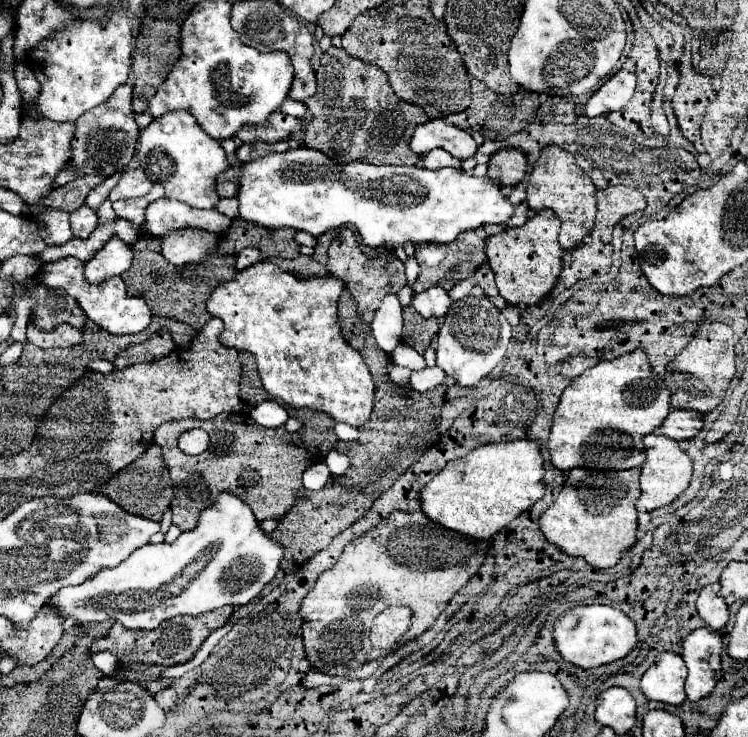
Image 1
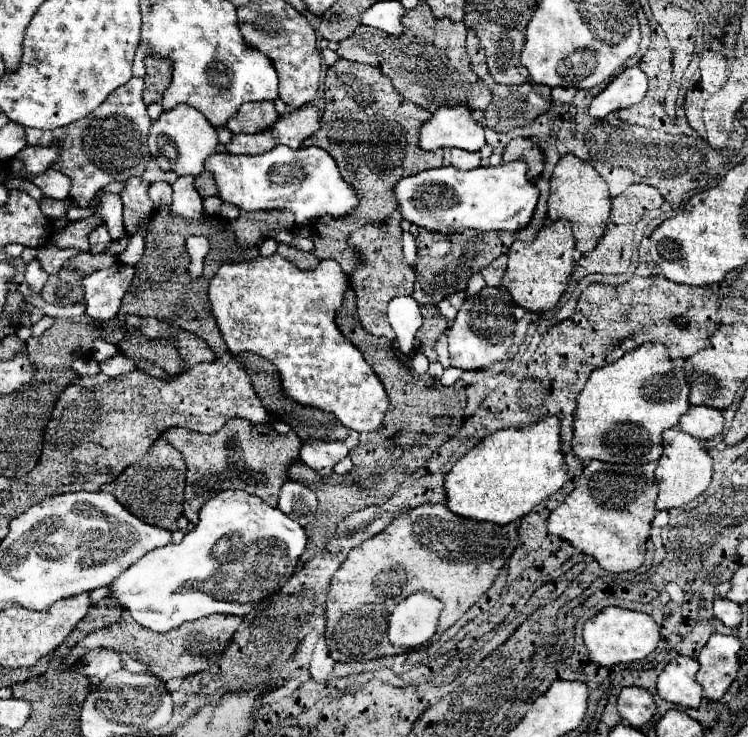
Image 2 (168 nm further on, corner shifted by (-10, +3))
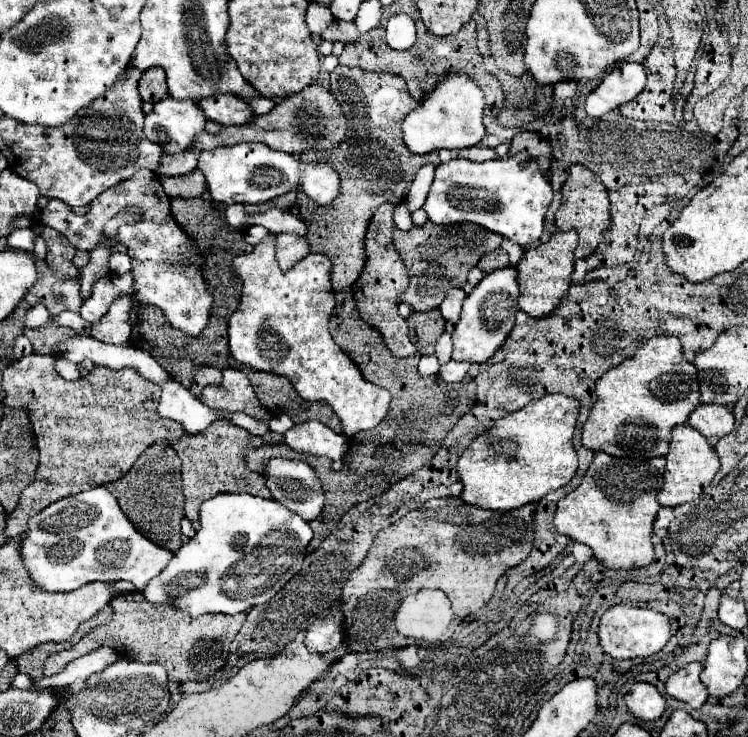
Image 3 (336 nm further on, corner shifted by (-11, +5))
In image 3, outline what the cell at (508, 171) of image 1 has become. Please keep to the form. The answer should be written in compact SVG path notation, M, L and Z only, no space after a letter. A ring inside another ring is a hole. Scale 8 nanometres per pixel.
M521 131L521 133L517 133L513 137L513 141L511 141L509 155L521 153L521 151L525 151L527 155L531 155L539 163L539 169L543 173L549 171L551 161L553 161L553 147L551 147L551 143L543 135L533 133L533 131Z

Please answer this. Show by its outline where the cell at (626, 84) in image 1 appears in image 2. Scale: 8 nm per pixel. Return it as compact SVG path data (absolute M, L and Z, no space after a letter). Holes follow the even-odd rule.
M640 67L624 69L600 95L596 95L590 103L590 115L606 117L612 111L632 107L642 101L648 89L646 75Z

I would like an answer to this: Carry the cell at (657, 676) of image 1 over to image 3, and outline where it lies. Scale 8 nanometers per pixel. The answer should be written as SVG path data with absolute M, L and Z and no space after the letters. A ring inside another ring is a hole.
M689 663L687 667L683 667L677 673L673 673L669 677L669 681L665 683L667 695L689 703L693 709L699 709L709 697L707 689L703 687L703 683L699 679L701 669L703 669L701 663Z

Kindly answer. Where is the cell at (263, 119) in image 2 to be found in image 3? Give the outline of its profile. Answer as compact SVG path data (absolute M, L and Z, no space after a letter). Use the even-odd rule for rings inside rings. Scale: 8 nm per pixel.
M211 95L207 99L199 99L197 103L203 111L203 115L219 125L237 125L249 123L253 119L253 111L247 103L233 95Z

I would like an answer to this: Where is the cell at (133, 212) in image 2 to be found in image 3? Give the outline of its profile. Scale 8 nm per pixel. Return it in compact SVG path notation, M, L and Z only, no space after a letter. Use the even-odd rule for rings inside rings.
M141 169L131 179L103 191L97 199L93 199L85 215L75 215L73 209L59 199L51 199L49 205L43 209L43 213L39 213L39 221L43 225L57 229L61 235L69 239L69 243L75 249L89 253L91 247L95 247L95 243L99 243L99 239L103 237L105 223L111 217L115 217L123 207L141 205L143 209L143 219L139 223L123 225L115 235L115 241L125 245L129 257L133 259L131 261L133 263L133 271L131 271L133 291L115 299L107 315L99 323L93 325L91 335L95 339L103 343L115 343L115 345L127 343L131 335L129 315L131 315L131 309L139 305L159 307L165 313L169 325L173 329L183 331L187 337L197 337L205 329L211 307L213 307L211 291L207 289L207 283L203 279L205 257L199 251L197 241L189 237L187 233L183 233L183 229L177 225L177 221L171 215L169 203L171 199L163 193L159 177L153 171Z

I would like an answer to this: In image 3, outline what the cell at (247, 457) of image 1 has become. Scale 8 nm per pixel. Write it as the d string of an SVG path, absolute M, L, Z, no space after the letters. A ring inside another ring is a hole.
M219 419L199 435L183 435L173 441L173 449L181 459L181 477L183 477L183 495L185 495L185 517L189 521L199 519L199 507L203 501L219 493L249 493L257 497L271 497L265 487L265 477L261 473L251 473L243 459L247 449L261 447L265 443L281 443L283 435L269 431L263 437L255 437L249 431L233 425L227 419Z

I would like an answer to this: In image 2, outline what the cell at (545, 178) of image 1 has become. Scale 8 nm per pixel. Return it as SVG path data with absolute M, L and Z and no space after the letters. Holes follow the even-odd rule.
M574 153L562 155L550 177L548 217L552 221L556 219L570 221L576 239L576 249L580 253L588 253L596 247L598 239L602 237L608 223L608 215L610 215L610 193L606 181L596 173L596 169L588 161L582 161Z

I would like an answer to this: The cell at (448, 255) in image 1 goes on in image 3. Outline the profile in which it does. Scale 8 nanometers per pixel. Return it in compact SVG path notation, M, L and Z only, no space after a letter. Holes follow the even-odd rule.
M427 221L421 227L411 227L409 231L393 231L393 245L399 253L399 257L403 259L403 265L409 269L409 287L405 291L405 295L399 297L397 303L407 303L413 307L413 311L431 311L435 307L441 305L441 301L445 299L449 287L463 287L467 281L467 273L471 267L477 265L477 261L489 253L495 251L501 245L501 235L491 233L475 223L457 223L457 225L435 225L431 221Z

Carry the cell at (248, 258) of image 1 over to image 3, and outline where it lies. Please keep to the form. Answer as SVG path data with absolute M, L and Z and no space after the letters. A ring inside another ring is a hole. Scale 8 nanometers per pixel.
M281 233L277 237L277 261L279 267L283 267L283 271L289 271L295 263L299 263L299 259L307 257L309 253L311 247L305 237L295 233Z

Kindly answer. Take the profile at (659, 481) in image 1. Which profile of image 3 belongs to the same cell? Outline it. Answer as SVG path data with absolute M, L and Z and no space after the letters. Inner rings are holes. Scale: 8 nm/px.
M677 425L673 427L673 437L667 453L667 465L665 465L665 483L659 491L659 503L663 507L677 507L687 501L695 501L703 495L703 491L711 485L715 473L719 471L719 457L715 449L709 445L709 441L691 425Z

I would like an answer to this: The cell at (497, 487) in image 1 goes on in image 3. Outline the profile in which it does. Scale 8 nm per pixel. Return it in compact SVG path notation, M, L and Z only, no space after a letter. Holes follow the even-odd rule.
M549 393L501 417L459 457L459 479L465 485L461 499L483 509L511 511L567 485L577 471L577 453L571 441L577 417L579 401L561 393Z

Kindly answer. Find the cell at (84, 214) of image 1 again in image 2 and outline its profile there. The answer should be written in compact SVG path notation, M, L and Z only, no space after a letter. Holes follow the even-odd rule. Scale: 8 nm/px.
M98 225L90 233L90 253L102 253L110 241L112 241L112 237L110 237L106 225Z

